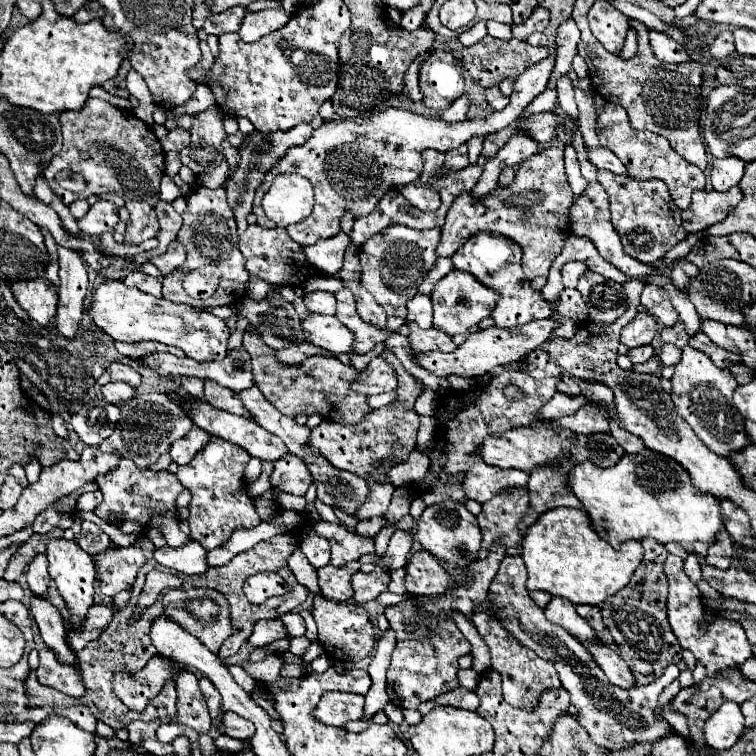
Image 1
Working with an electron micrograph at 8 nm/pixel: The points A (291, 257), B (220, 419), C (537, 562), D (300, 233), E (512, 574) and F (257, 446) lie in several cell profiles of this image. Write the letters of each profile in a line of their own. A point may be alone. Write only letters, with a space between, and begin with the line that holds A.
A
B F
C
D
E

